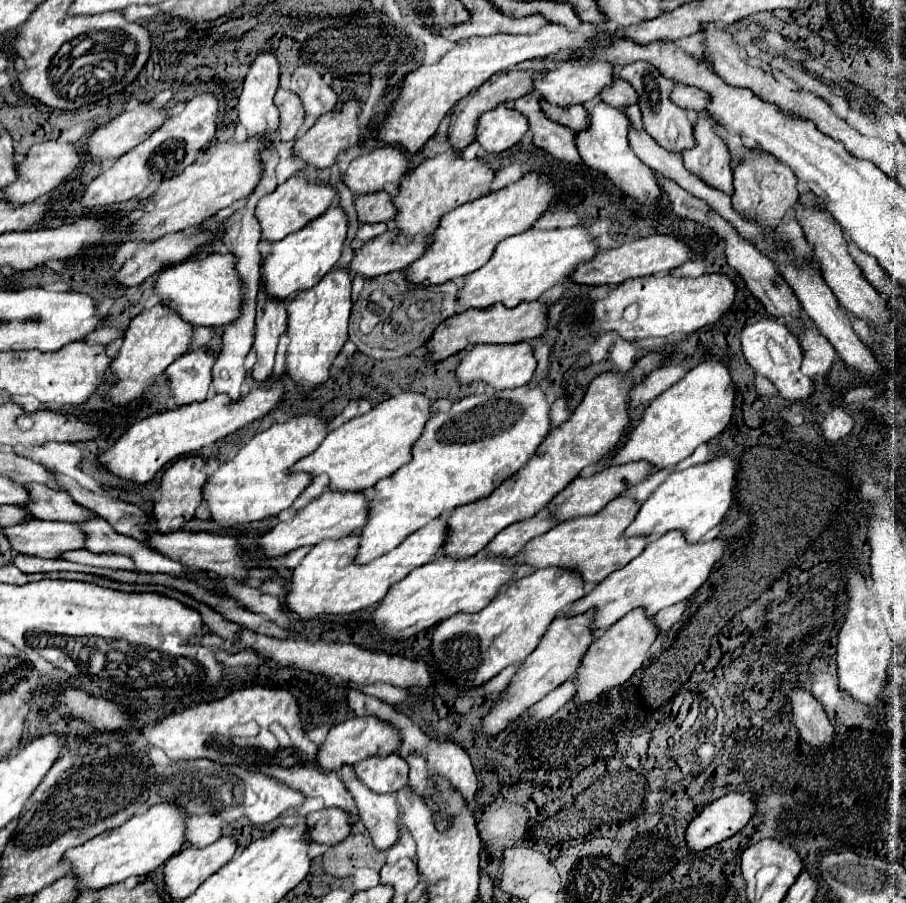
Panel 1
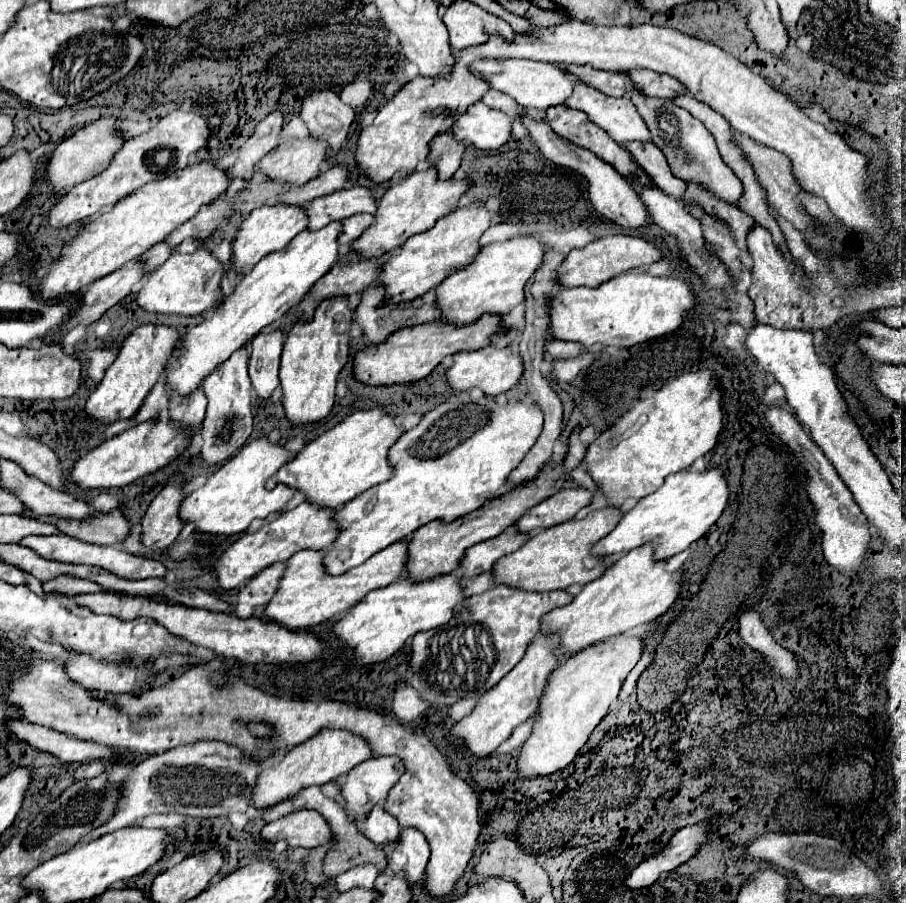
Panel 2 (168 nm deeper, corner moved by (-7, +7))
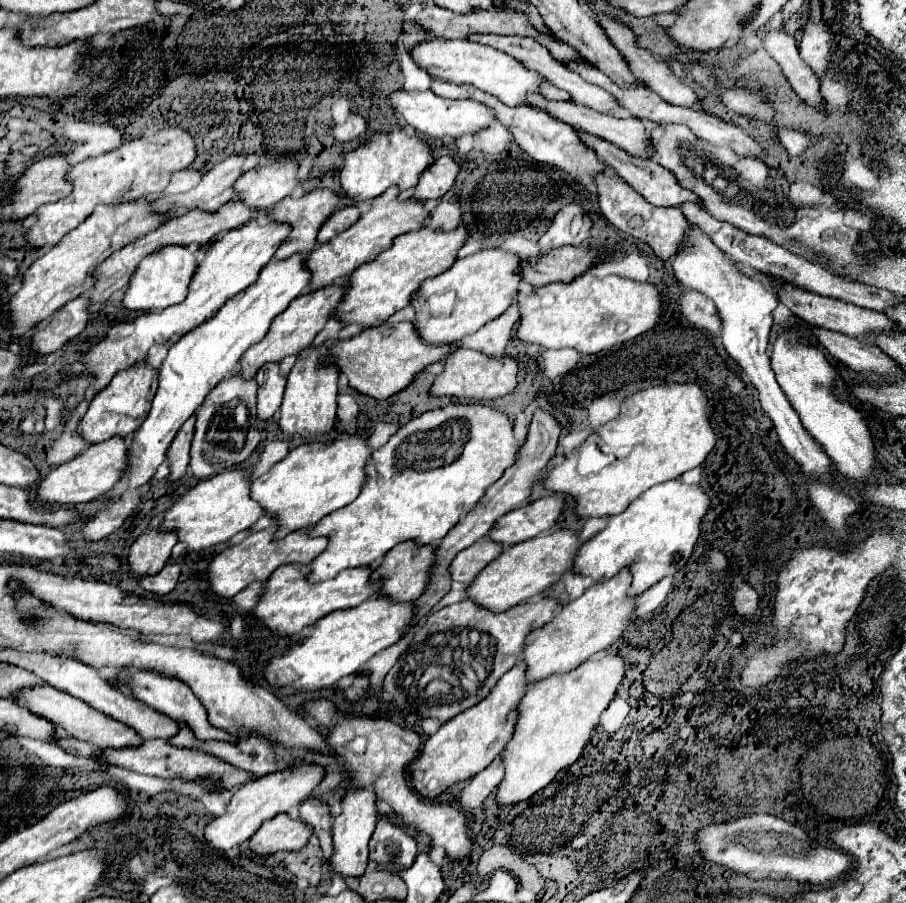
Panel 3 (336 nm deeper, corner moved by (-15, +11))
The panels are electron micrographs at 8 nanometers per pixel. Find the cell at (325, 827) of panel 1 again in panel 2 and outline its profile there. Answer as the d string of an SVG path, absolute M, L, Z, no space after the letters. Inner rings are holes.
M312 809L290 813L278 821L268 823L262 833L262 839L266 841L288 841L290 847L318 847L322 843L332 841L332 831L328 821Z

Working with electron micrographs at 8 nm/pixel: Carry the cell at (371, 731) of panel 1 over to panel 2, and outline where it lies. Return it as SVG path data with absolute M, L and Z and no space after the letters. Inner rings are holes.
M324 729L324 733L318 733L312 737L312 741L306 741L304 745L296 745L296 749L290 749L286 757L272 769L264 769L258 775L256 787L254 787L254 807L264 809L274 805L272 801L282 801L298 793L302 787L308 785L324 785L328 781L338 779L340 775L346 775L354 765L362 763L364 759L372 757L372 749L364 737L356 737L356 733L348 733L348 729Z

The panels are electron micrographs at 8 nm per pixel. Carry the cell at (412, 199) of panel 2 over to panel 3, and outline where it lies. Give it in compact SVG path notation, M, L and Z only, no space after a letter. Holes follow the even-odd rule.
M396 187L386 189L380 197L376 197L370 203L368 211L364 211L360 215L360 219L350 229L346 229L344 233L338 233L336 237L332 237L332 241L312 249L306 255L306 259L304 259L306 261L306 269L312 273L310 291L316 291L320 287L332 285L334 281L346 279L348 273L352 273L358 265L362 265L366 261L372 261L378 253L386 251L398 235L420 229L420 225L422 225L422 221L426 217L428 217L428 213L426 213L422 201L400 199Z

